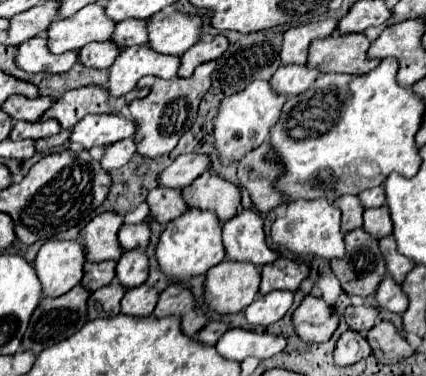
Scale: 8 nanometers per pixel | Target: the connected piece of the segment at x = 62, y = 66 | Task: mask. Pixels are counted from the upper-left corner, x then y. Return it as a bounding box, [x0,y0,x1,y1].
[16,36,78,72]

